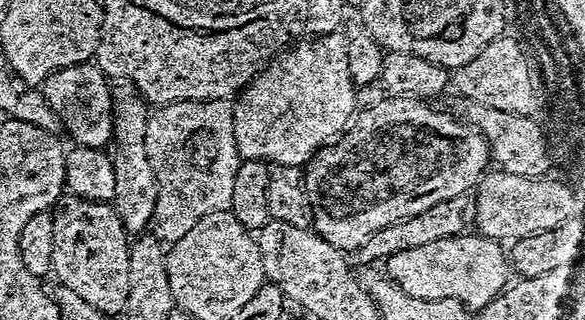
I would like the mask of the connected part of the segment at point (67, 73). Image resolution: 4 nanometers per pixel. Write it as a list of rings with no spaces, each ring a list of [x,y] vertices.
[[[77,63],[74,67],[64,67],[47,76],[39,90],[45,95],[46,103],[54,120],[70,135],[78,147],[108,148],[113,137],[113,92],[110,80],[95,65]]]

